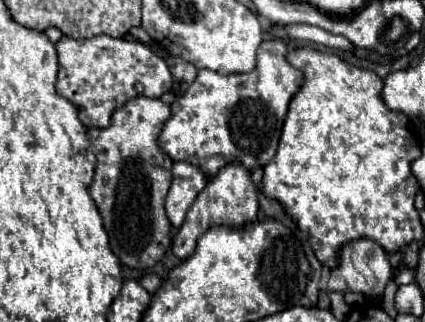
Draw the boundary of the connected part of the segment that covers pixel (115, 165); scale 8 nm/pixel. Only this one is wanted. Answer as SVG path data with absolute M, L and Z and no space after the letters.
M135 97L127 101L119 111L113 113L111 125L107 129L89 129L89 141L93 147L93 153L97 157L95 177L89 185L89 195L95 199L101 215L103 215L103 227L109 233L109 245L111 251L119 257L121 263L133 269L149 269L155 265L157 259L163 257L165 249L171 243L171 223L165 215L165 197L171 185L171 157L161 151L157 145L157 137L161 133L163 123L171 117L171 107L159 99L149 97Z

